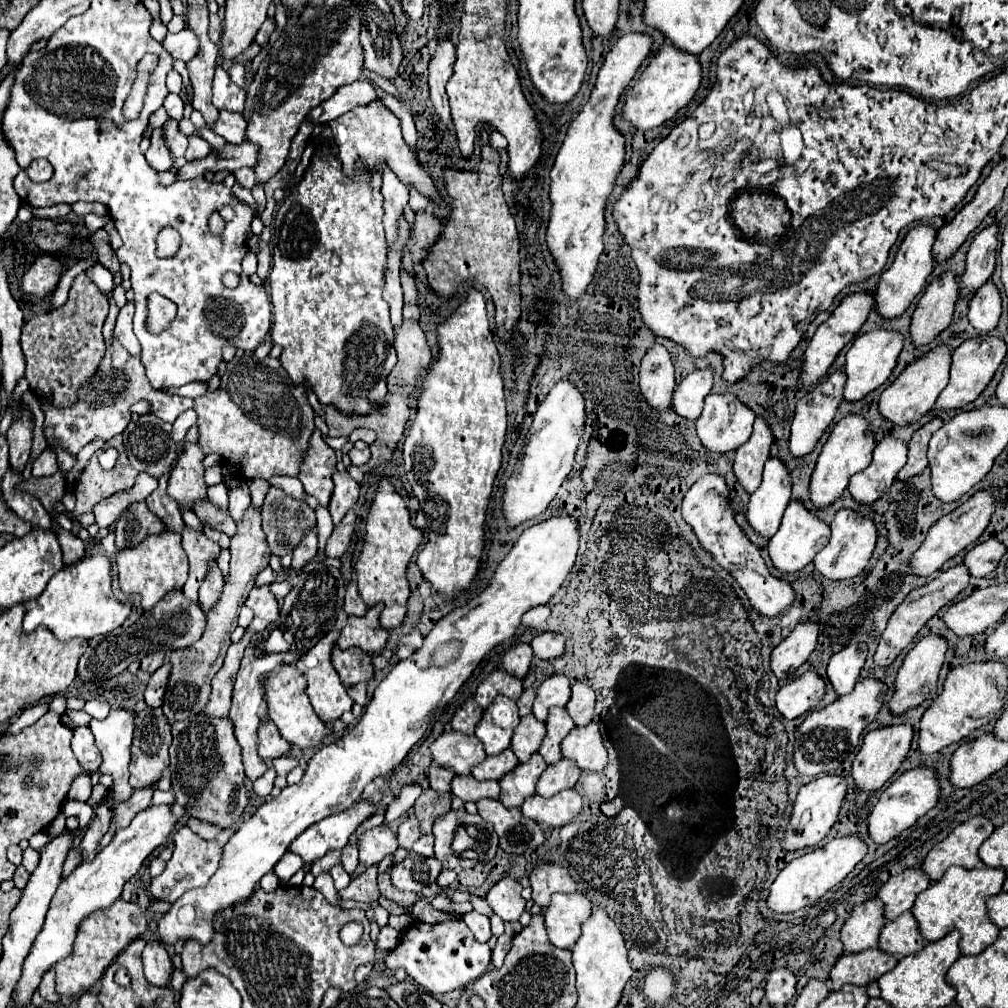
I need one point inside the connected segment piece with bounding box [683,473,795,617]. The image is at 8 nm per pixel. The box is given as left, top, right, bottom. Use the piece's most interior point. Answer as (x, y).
(707, 508)

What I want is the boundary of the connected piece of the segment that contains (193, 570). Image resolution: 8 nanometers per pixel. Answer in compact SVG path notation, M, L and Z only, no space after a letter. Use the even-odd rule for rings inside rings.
M187 527L183 531L183 549L189 557L189 579L183 587L183 593L191 601L195 601L197 591L199 591L201 583L205 581L207 571L213 567L213 563L217 563L221 547L217 543L209 541L205 535L199 535Z

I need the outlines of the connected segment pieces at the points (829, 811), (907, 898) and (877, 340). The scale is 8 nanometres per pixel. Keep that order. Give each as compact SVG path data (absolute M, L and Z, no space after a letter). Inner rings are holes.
M823 773L817 779L803 785L793 803L793 815L787 825L787 833L783 837L781 847L787 851L793 851L793 849L801 849L807 845L817 845L837 821L837 815L845 803L845 795L847 795L847 781L841 775Z
M911 867L905 869L899 875L889 877L889 881L879 889L877 897L885 903L885 917L887 921L899 917L901 913L909 911L921 891L929 887L931 879L927 879L927 873L923 867Z
M873 329L869 333L863 333L859 335L851 349L847 351L847 363L845 363L845 373L847 373L847 385L845 385L845 401L857 401L857 399L863 399L869 391L877 389L879 385L883 385L887 381L887 377L891 375L895 363L897 363L897 357L903 349L903 333L901 331L887 331L887 329Z

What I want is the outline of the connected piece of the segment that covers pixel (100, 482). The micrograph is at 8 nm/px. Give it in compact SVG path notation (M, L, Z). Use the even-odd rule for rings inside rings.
M123 435L113 437L107 441L107 447L115 447L119 451L117 463L111 471L101 469L99 465L99 453L97 451L85 465L85 469L81 471L79 483L75 485L75 509L73 509L73 517L83 515L87 511L93 509L95 503L111 497L117 491L125 491L129 487L133 487L137 471L131 467L131 463L127 461L127 453L125 453L125 445L123 445Z

